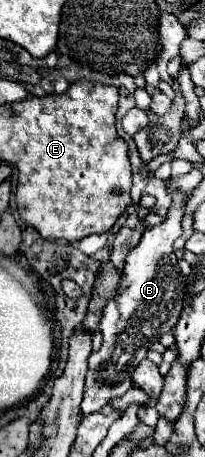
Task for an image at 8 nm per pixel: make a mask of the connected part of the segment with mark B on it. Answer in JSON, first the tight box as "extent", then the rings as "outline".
{"extent":[81,187,185,417],"outline":[[[175,187],[173,191],[175,197],[167,219],[143,231],[139,245],[133,247],[125,259],[121,285],[115,297],[109,299],[103,307],[103,315],[99,321],[103,345],[97,353],[91,353],[89,357],[89,371],[81,401],[83,417],[101,411],[101,407],[105,407],[113,397],[121,397],[127,389],[133,387],[133,369],[137,367],[137,363],[141,363],[141,359],[145,359],[149,347],[159,341],[163,333],[169,333],[177,325],[183,311],[185,277],[177,267],[177,259],[173,259],[173,243],[181,235],[185,191]]]}

